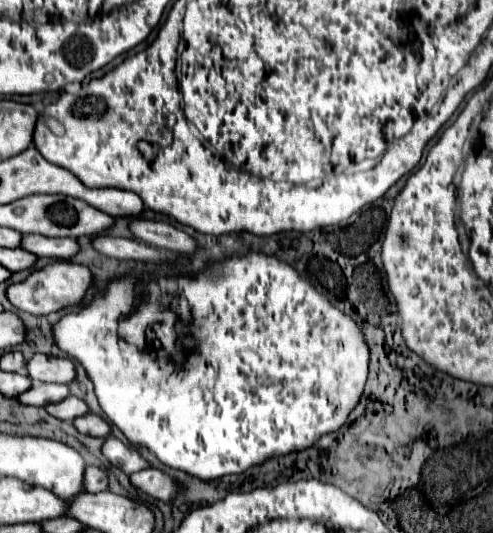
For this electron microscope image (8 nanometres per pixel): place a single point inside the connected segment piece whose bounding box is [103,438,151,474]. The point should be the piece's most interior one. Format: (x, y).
(130, 459)

